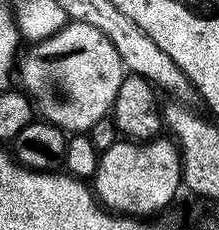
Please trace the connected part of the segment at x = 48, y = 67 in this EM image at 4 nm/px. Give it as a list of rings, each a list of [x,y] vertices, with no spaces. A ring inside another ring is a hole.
[[[68,22],[51,37],[39,43],[32,43],[27,52],[24,51],[17,60],[17,80],[25,91],[31,95],[40,117],[48,124],[63,129],[68,134],[90,133],[93,125],[103,116],[110,113],[115,105],[117,90],[121,86],[125,69],[117,50],[113,50],[113,42],[101,34],[101,30],[93,26],[85,26],[85,22]]]

